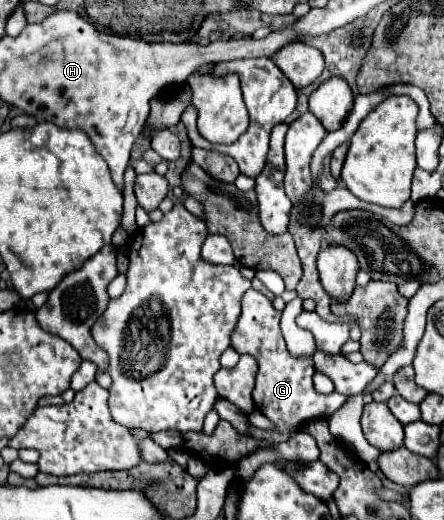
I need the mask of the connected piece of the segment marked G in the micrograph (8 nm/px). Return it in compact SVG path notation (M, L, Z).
M248 290L242 298L242 314L232 332L232 348L240 354L250 354L258 362L256 372L256 388L252 392L252 400L256 410L260 410L272 424L278 434L292 436L298 428L308 422L330 418L344 402L346 396L332 392L332 396L324 396L314 390L314 362L310 356L294 358L280 332L280 312L272 306L272 302L256 292Z

